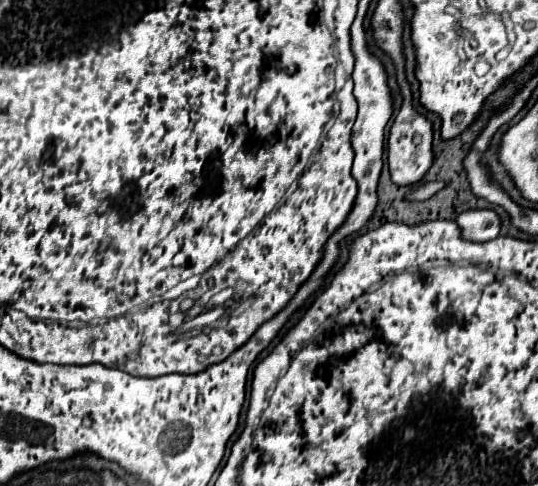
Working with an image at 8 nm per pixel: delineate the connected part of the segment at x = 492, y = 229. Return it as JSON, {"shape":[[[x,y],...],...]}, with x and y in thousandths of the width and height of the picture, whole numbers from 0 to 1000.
{"shape":[[[883,428],[857,436],[849,444],[853,469],[861,473],[861,490],[875,490],[879,498],[905,498],[928,486],[931,449],[920,432],[909,428]]]}

